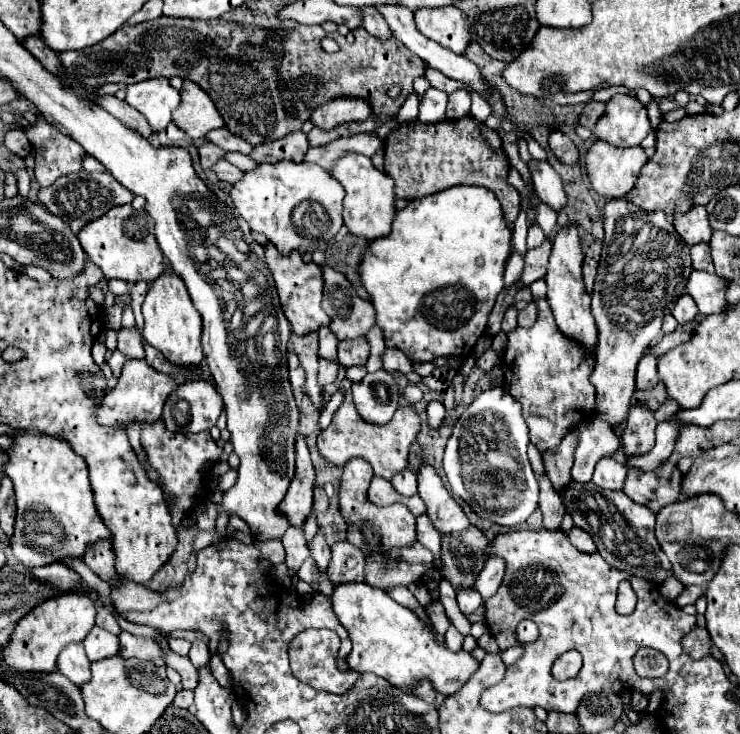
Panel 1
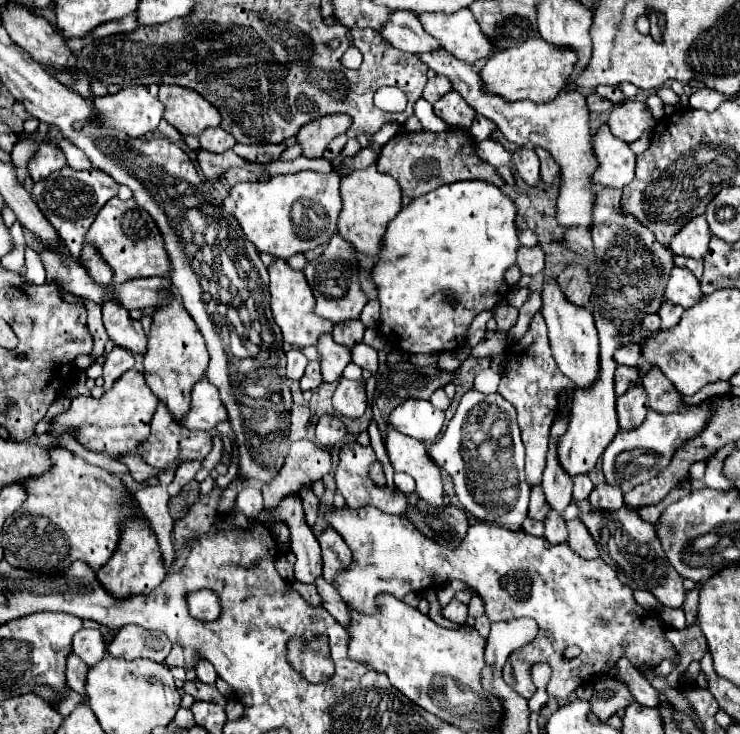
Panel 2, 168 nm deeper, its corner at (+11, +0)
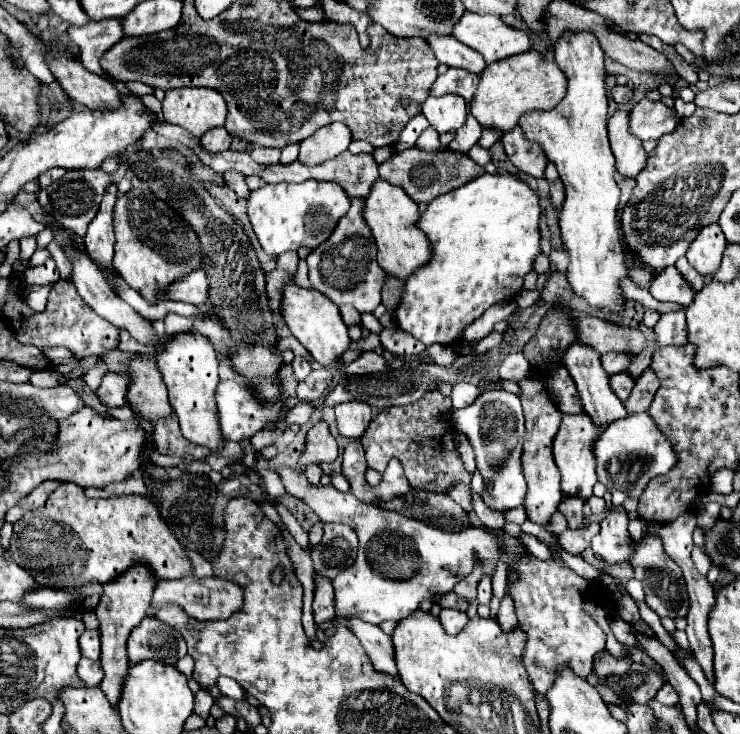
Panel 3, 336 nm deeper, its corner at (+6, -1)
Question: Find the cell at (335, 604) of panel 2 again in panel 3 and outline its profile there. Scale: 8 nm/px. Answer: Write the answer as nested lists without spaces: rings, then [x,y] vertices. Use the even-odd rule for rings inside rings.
[[[347,618],[351,632],[359,638],[361,646],[365,648],[367,656],[371,658],[373,666],[379,672],[385,672],[389,676],[399,676],[397,672],[397,664],[395,664],[395,654],[393,654],[393,640],[379,628],[373,624],[365,624],[363,620],[357,618]]]

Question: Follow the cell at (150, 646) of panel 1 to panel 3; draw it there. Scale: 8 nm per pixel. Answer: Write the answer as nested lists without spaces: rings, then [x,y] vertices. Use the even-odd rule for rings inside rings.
[[[145,616],[141,624],[133,628],[127,642],[127,650],[131,664],[137,664],[147,658],[161,660],[167,656],[169,662],[175,664],[179,658],[187,654],[187,646],[181,634],[153,616]]]

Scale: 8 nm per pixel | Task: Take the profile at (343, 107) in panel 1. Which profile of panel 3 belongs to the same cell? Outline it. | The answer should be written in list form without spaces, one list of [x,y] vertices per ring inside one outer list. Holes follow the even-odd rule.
[[[329,124],[299,144],[299,162],[305,166],[323,164],[345,152],[349,144],[349,128],[345,124]]]

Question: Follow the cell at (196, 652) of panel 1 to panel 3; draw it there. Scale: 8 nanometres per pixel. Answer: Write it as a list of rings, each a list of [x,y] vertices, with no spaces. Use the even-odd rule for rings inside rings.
[[[221,676],[221,680],[217,680],[217,688],[219,688],[227,698],[233,698],[233,700],[245,700],[245,698],[247,698],[247,692],[245,692],[233,678]]]

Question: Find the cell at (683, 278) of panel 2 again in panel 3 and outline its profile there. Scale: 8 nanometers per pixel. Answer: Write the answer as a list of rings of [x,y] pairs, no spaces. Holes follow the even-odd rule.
[[[663,268],[661,272],[657,272],[657,276],[649,284],[649,292],[655,300],[677,302],[683,306],[689,306],[695,296],[695,292],[689,288],[677,268]]]

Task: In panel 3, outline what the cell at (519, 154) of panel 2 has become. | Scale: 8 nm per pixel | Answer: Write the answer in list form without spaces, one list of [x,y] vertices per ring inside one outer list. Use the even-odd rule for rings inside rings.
[[[515,128],[513,132],[507,132],[501,138],[501,142],[505,146],[505,152],[507,152],[509,160],[519,170],[523,170],[525,174],[531,174],[535,178],[541,178],[543,176],[545,166],[547,166],[547,156],[545,156],[543,148],[537,142],[527,140],[523,136],[523,130],[521,128]]]

